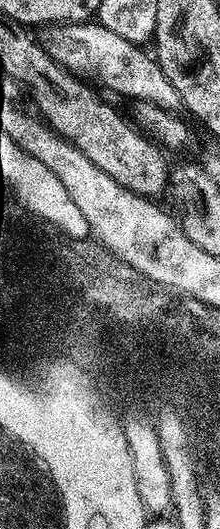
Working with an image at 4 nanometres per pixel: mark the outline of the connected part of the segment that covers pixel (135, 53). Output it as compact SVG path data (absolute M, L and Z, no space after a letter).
M88 20L70 24L55 24L50 27L49 33L51 33L51 35L48 36L47 40L45 39L45 47L48 53L50 53L60 65L68 68L68 70L72 72L78 72L83 76L87 74L91 74L91 76L109 74L109 80L111 80L111 78L115 80L117 74L121 76L123 72L131 72L131 78L133 78L133 72L135 72L135 78L137 78L137 72L139 72L139 82L145 82L145 84L169 84L169 76L165 76L165 72L161 72L159 61L148 53L142 45L130 43L129 40L125 40L124 37L117 36L116 33L100 26L98 21Z

